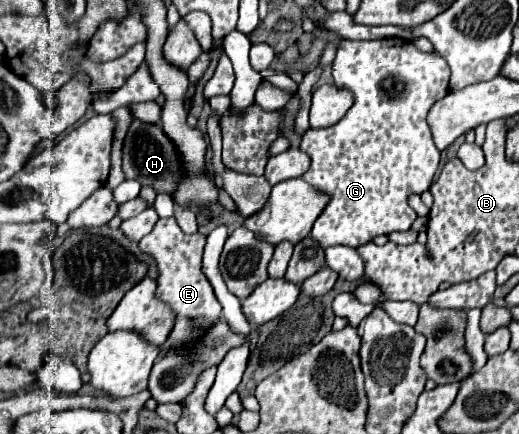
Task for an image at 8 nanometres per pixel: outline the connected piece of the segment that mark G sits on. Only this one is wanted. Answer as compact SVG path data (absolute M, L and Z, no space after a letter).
M402 38L354 42L342 40L332 62L338 88L354 92L354 106L334 126L308 130L300 150L310 154L312 166L302 176L314 188L332 196L312 228L320 246L364 246L376 236L402 232L412 226L416 212L408 206L410 194L430 188L440 162L426 114L448 90L448 64L434 52L420 52Z

